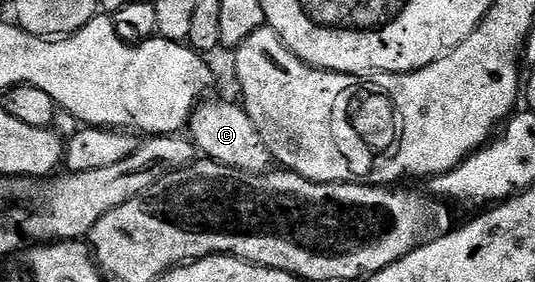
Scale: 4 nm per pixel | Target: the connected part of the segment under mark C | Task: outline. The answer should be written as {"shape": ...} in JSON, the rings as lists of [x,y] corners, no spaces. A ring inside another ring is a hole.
{"shape":[[[199,101],[188,123],[188,131],[190,130],[188,138],[193,142],[195,151],[203,159],[219,162],[233,170],[269,171],[272,159],[245,109],[237,101],[234,101],[235,103],[206,101]]]}

